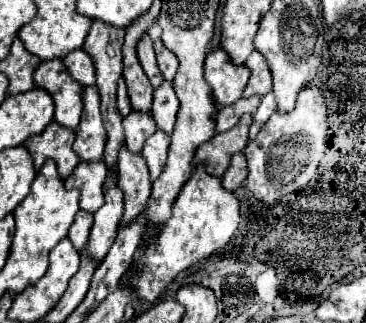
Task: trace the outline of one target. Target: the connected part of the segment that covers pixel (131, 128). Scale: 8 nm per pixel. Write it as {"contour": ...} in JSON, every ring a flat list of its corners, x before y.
{"contour":[[133,110,129,116,123,118,123,130,125,130,127,148,131,148,131,152,137,154,137,152,141,152,147,136,151,136,157,128,155,128,155,122,151,120,149,112]]}

